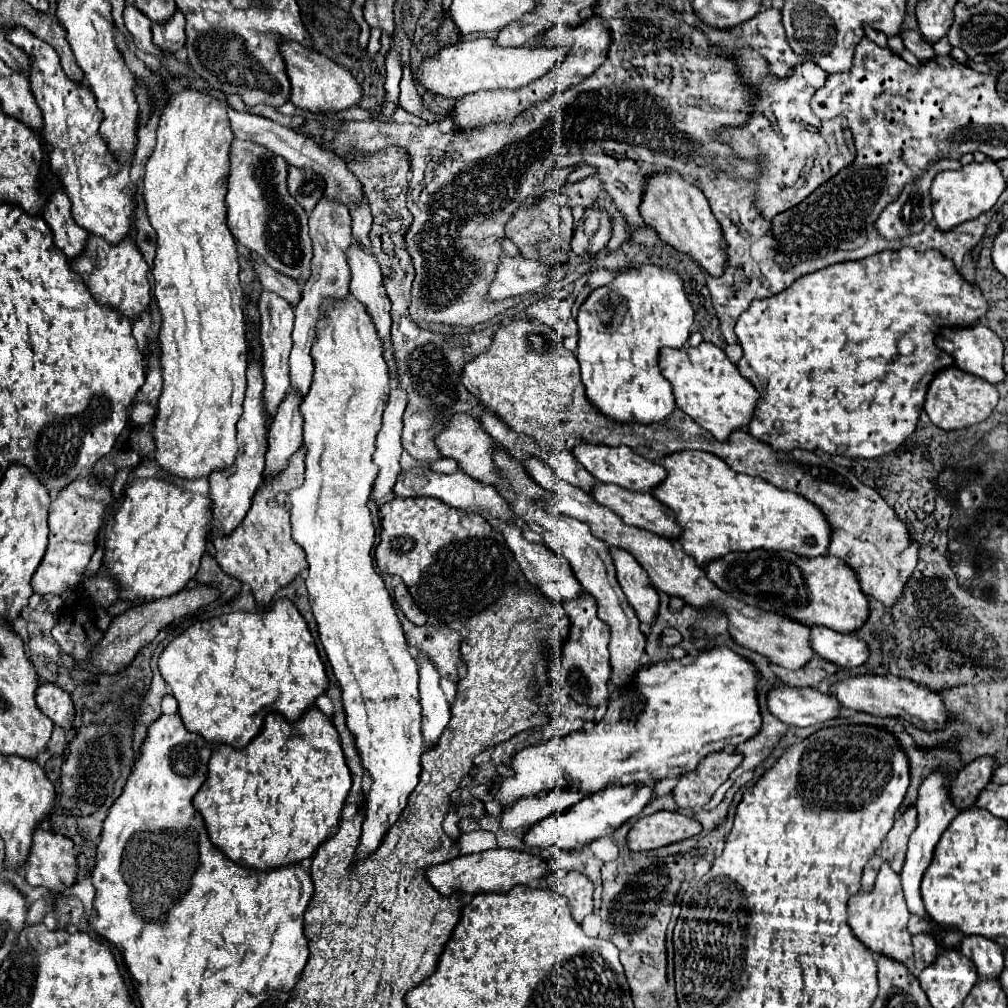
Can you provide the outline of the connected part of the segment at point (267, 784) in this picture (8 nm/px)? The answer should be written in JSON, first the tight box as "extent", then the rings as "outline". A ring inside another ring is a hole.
{"extent":[194,707,352,871],"outline":[[[316,707],[306,711],[296,723],[288,723],[282,715],[270,713],[264,729],[244,749],[220,745],[208,763],[208,777],[194,795],[194,807],[204,819],[210,841],[230,861],[258,871],[270,871],[300,863],[316,853],[328,839],[332,827],[340,823],[342,807],[350,791],[352,779],[344,763],[338,731],[332,721]]]}

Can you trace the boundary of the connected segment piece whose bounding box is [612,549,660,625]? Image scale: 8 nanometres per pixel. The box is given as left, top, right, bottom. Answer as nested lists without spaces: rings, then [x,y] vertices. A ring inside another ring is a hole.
[[[612,549],[612,559],[618,571],[618,581],[628,597],[628,603],[634,607],[640,623],[652,625],[656,615],[658,615],[658,591],[652,587],[646,571],[636,563],[636,559],[622,551],[622,549]]]

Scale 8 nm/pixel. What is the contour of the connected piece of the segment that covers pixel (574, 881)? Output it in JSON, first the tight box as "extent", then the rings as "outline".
{"extent":[555,871,594,923],"outline":[[[576,871],[568,872],[558,884],[558,890],[555,891],[568,898],[574,921],[582,923],[582,919],[594,911],[594,903],[592,903],[594,885],[584,875],[580,875]]]}

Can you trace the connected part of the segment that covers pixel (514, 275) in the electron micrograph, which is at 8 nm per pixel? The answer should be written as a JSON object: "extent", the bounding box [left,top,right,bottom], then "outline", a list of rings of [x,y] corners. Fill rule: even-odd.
{"extent":[488,255,550,301],"outline":[[[504,255],[498,265],[496,279],[490,285],[488,299],[500,301],[500,299],[506,299],[512,295],[540,291],[542,287],[546,287],[550,283],[550,279],[548,279],[550,267],[546,273],[542,273],[540,265],[544,265],[544,263],[534,261],[534,259],[526,259],[522,255],[518,255],[518,257]]]}

